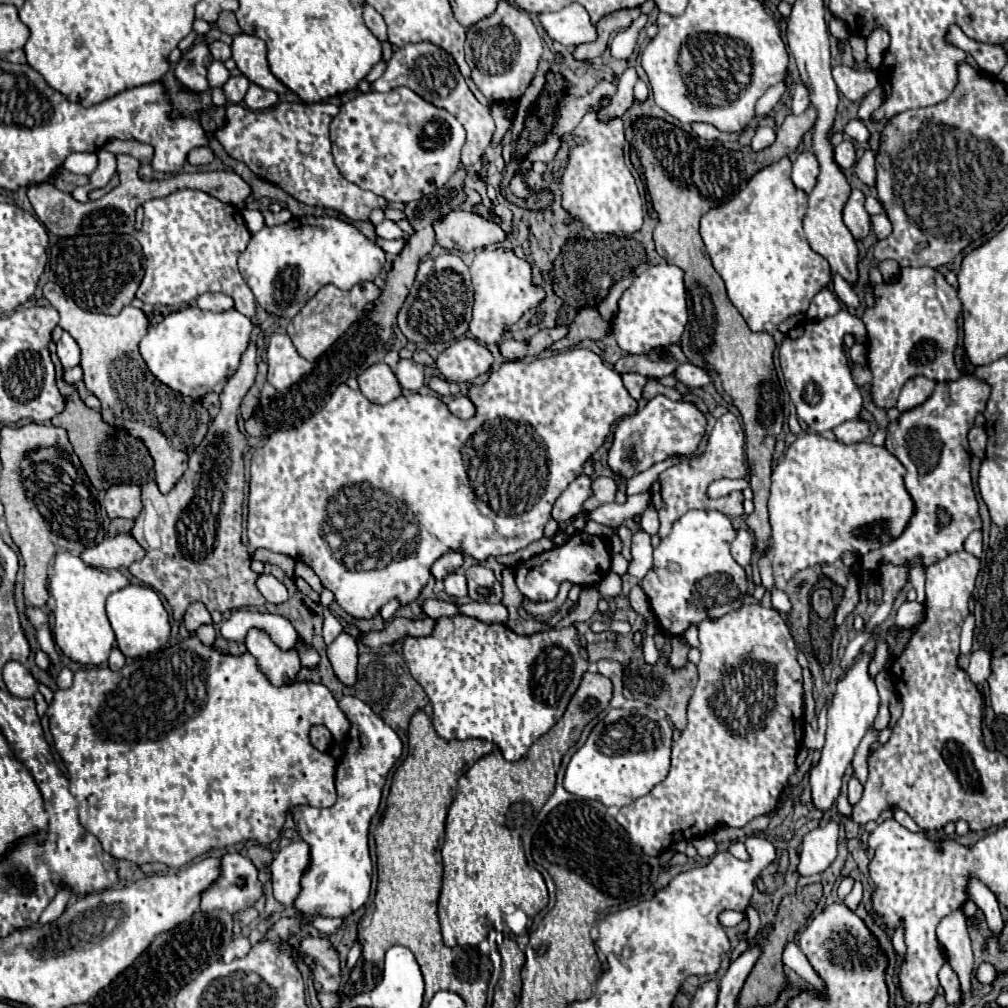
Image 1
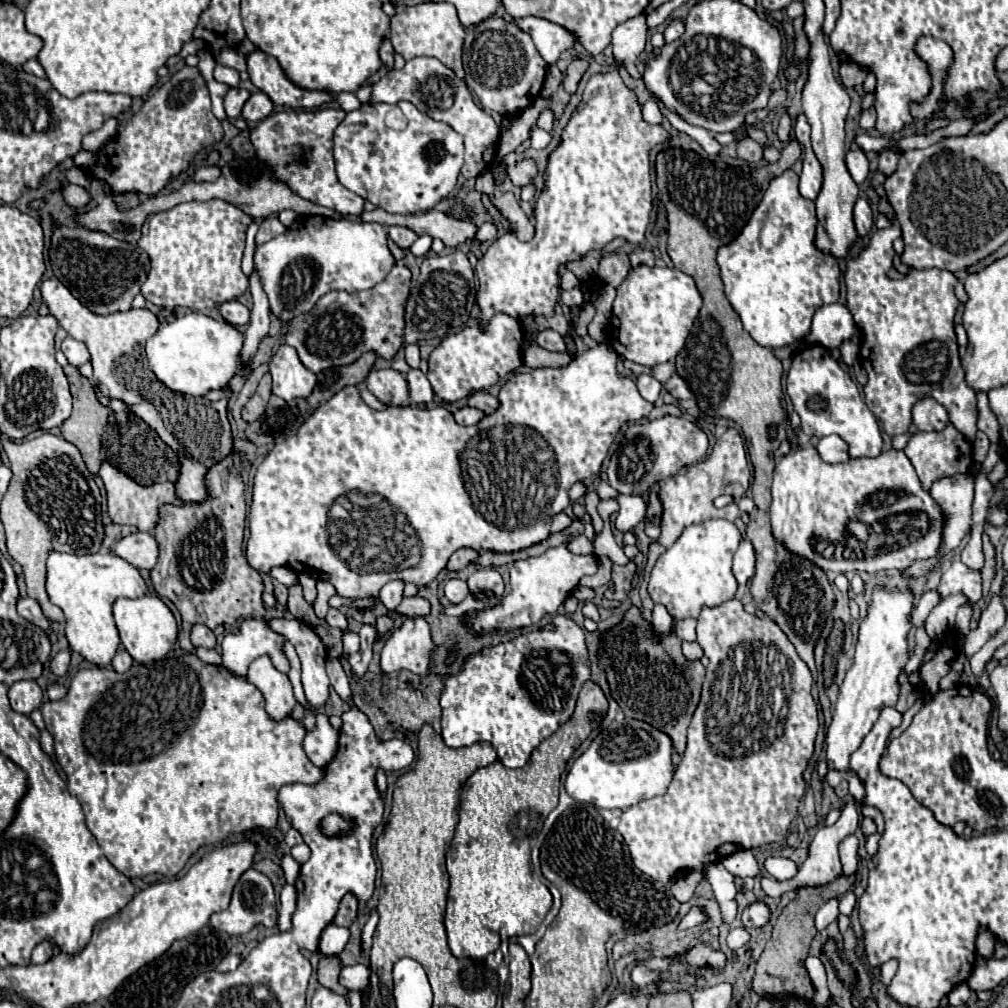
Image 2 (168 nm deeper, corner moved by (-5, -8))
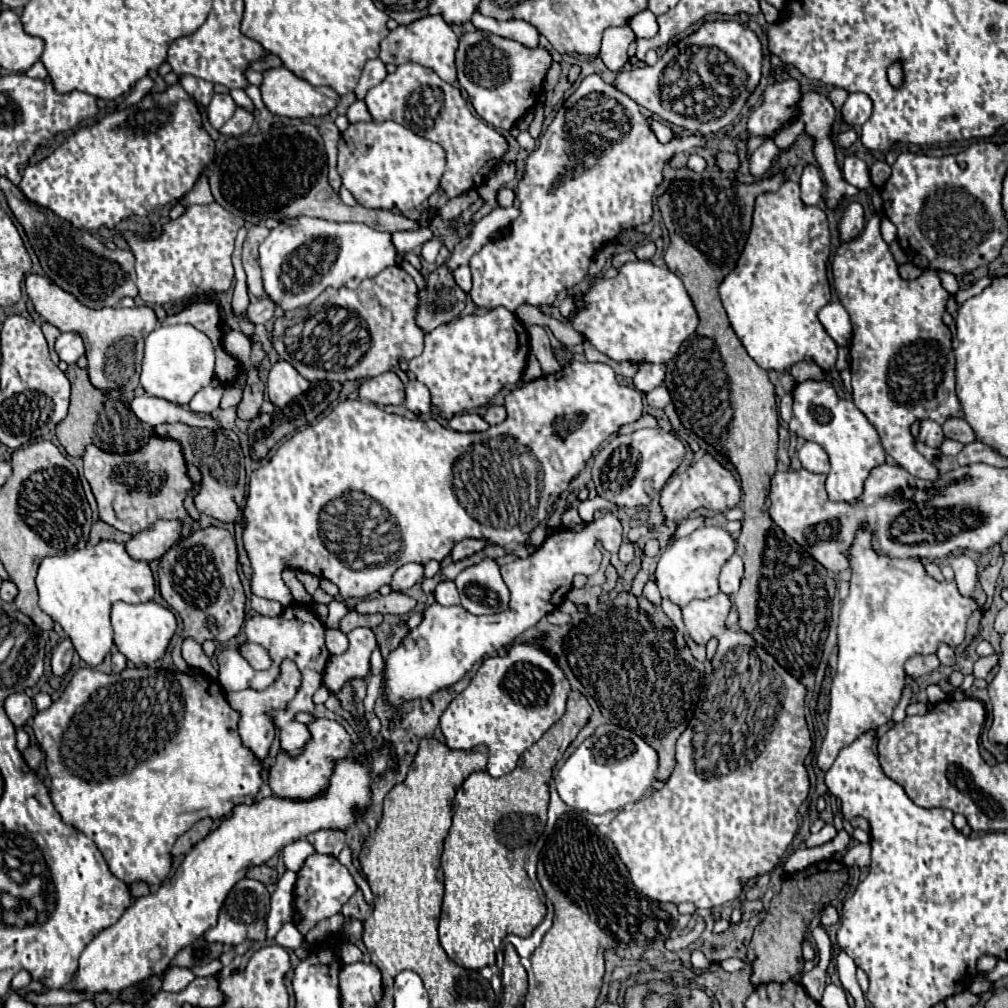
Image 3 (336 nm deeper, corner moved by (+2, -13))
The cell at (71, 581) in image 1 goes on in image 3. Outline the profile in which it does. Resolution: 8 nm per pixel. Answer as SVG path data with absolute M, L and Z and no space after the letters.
M102 541L72 555L44 557L38 567L36 587L40 593L40 609L62 625L76 653L90 667L100 665L114 646L110 625L112 603L146 603L154 597L154 577L148 563L132 559L124 545L114 541Z

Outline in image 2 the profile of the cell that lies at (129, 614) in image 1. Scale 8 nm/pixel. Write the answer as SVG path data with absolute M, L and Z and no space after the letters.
M145 594L135 600L119 598L113 604L113 616L117 622L121 642L135 662L151 664L155 660L163 660L177 641L177 620L169 606L159 596Z

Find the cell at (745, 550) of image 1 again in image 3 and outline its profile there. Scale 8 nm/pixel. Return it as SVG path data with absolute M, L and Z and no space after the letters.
M732 555L726 561L726 565L722 567L722 573L720 573L720 591L726 593L726 595L736 593L738 587L740 587L742 573L744 573L744 563L742 563L740 555Z

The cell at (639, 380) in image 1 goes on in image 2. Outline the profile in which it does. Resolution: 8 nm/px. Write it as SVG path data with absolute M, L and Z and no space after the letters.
M641 374L641 376L637 378L637 388L639 388L639 392L641 392L641 396L643 396L645 400L655 402L655 400L659 398L659 392L661 392L661 382L655 380L655 378L649 376L649 374Z

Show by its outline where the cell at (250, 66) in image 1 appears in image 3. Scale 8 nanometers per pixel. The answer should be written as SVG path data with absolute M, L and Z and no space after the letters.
M274 67L274 69L266 69L262 73L260 93L262 93L262 101L264 101L264 105L270 113L280 115L280 117L290 117L290 119L306 119L306 117L328 115L340 99L334 89L330 89L330 87L318 87L316 89L310 83L306 83L304 79L296 77L286 67Z

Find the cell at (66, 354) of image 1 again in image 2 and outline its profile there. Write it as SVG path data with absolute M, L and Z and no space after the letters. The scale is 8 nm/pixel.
M67 336L67 338L63 340L61 350L63 350L63 354L67 356L69 364L73 364L73 366L77 366L77 368L83 366L83 364L89 360L89 350L87 350L87 346L85 346L81 340L75 340L75 338L71 338L71 336Z

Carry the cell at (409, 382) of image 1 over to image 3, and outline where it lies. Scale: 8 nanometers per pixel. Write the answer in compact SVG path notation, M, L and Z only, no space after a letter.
M408 381L404 407L410 409L416 415L430 413L432 403L430 403L430 391L428 391L428 387L424 383L420 383L420 381Z

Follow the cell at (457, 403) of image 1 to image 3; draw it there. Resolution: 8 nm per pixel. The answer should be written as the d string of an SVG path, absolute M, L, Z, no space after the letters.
M470 411L470 413L462 413L450 419L448 423L454 431L486 431L488 423L480 417L480 413Z

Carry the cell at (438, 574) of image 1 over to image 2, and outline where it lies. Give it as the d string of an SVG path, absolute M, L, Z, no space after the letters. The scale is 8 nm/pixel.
M461 548L461 550L457 550L457 552L449 558L447 568L449 568L449 570L461 570L461 568L465 568L469 562L473 562L477 556L479 556L479 554L477 554L477 550Z

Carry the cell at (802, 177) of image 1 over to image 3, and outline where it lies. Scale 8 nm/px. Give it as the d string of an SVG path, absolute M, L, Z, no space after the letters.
M806 165L800 177L800 189L802 189L802 201L806 205L818 205L818 201L822 199L822 175L818 171L816 165Z

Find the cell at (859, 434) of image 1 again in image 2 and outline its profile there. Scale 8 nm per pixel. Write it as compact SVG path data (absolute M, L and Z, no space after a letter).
M825 436L825 438L821 438L819 444L817 444L817 452L819 452L821 460L825 460L829 464L839 464L839 462L849 460L847 444L839 436Z

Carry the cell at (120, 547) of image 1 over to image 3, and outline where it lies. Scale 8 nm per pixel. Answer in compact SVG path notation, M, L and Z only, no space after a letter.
M158 521L148 529L140 531L126 543L126 551L130 557L138 561L154 561L160 559L176 541L180 539L180 523L178 521Z

